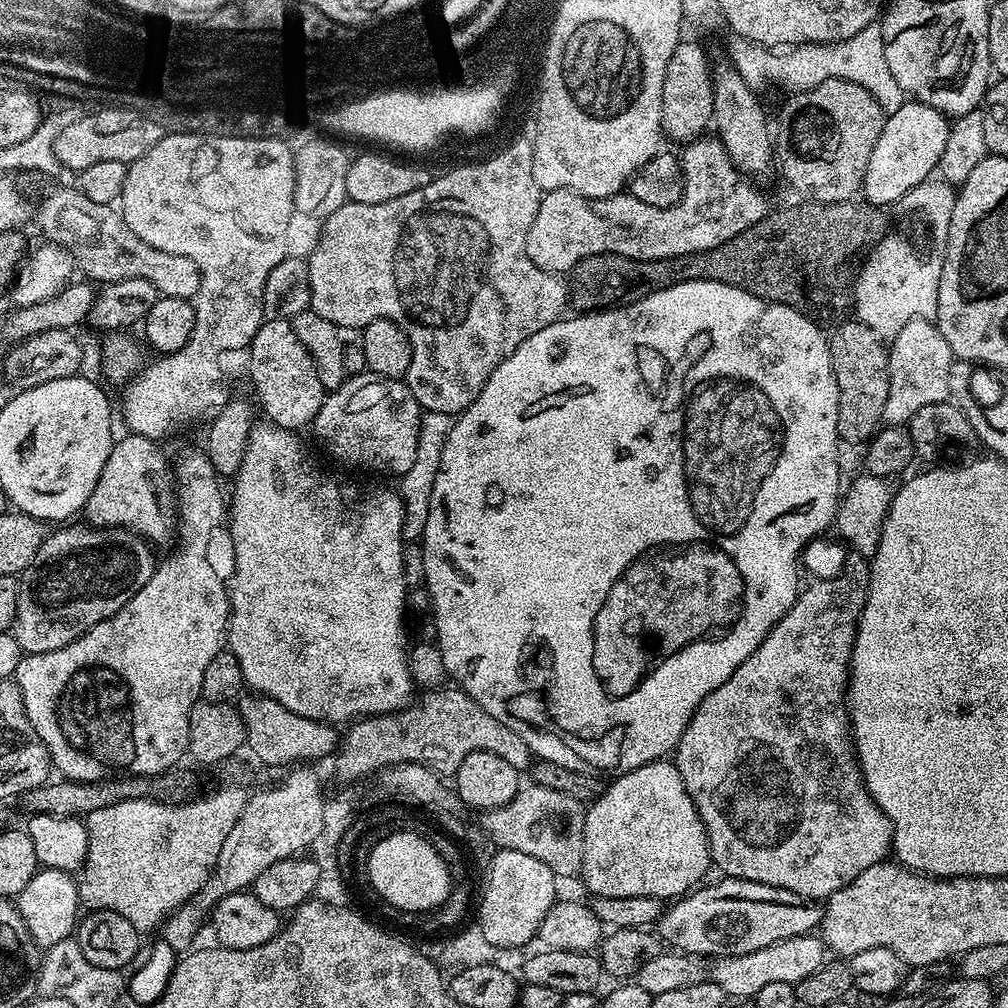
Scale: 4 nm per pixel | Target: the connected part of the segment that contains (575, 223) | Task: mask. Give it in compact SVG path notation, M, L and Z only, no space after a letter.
M701 135L685 143L683 148L684 153L681 151L678 159L684 170L684 193L680 195L678 202L674 202L668 208L646 206L646 202L638 202L638 198L630 194L586 198L574 190L565 188L544 192L540 197L538 214L534 214L534 226L530 226L526 234L526 254L530 254L530 262L553 274L568 274L582 258L607 252L622 254L635 260L674 258L722 246L722 242L742 234L742 230L754 226L768 215L770 205L767 198L751 184L753 181L736 167L723 143L715 135Z

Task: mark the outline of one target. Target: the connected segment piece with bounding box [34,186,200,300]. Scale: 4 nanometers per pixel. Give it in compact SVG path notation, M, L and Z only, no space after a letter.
M79 187L56 188L53 192L46 193L44 201L37 208L35 205L34 224L35 220L37 226L44 231L43 239L59 248L65 248L72 255L75 267L79 271L81 268L89 276L85 276L89 281L100 280L99 283L105 285L130 278L146 278L146 282L150 282L150 286L154 286L160 296L177 296L183 300L192 300L200 292L200 271L198 266L194 266L194 262L190 262L190 258L182 254L166 254L166 250L158 250L142 242L142 238L138 238L138 234L134 234L134 230L126 226L124 217L113 205L90 202L90 198L86 198Z

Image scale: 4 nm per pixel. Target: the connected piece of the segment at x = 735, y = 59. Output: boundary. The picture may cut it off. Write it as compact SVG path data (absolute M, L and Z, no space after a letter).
M879 23L858 30L854 38L839 40L833 44L794 44L777 50L769 46L766 56L748 56L748 54L726 54L727 59L742 74L742 78L753 90L760 90L763 84L781 84L792 88L793 93L805 92L827 80L845 80L858 82L882 106L885 114L898 110L906 102L906 93L894 78L886 62L885 43L882 38L882 27Z

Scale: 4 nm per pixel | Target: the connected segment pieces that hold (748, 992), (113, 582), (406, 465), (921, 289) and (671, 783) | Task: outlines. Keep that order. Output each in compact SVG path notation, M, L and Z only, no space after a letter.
M819 935L795 936L789 940L774 942L774 946L762 946L762 950L754 950L750 954L719 957L713 963L716 965L710 968L710 980L729 997L751 998L770 982L786 982L794 986L802 982L802 978L810 978L814 970L826 963L824 952L826 953L826 945Z
M72 526L57 527L60 528L57 532L56 529L49 531L42 546L38 546L38 554L34 554L30 566L26 566L18 577L18 610L10 631L21 653L49 652L74 642L86 634L86 630L122 610L122 606L126 606L126 602L130 602L130 598L134 598L134 594L142 590L146 582L150 582L156 569L158 560L152 557L153 549L149 541L137 532L131 532L128 528L68 527Z
M352 374L342 386L331 389L325 395L322 410L318 410L312 419L310 432L324 443L325 450L334 459L399 478L410 470L410 466L414 466L421 415L420 404L404 380Z
M889 234L867 256L868 261L859 265L850 288L854 308L856 304L855 319L882 338L893 338L911 320L935 321L942 263L939 255L919 256L910 241Z
M668 758L655 760L638 770L617 775L613 780L600 797L587 805L584 813L586 826L580 876L592 891L591 895L611 900L653 896L668 902L693 891L705 879L703 876L708 868L713 867L712 851L708 845L706 826L690 794L686 794L682 774L678 774L675 763Z

